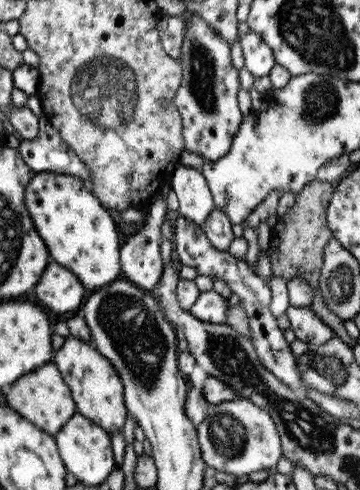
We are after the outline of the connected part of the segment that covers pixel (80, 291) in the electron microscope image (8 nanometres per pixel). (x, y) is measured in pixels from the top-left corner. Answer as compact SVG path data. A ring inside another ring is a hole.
M52 260L44 267L34 285L34 298L58 314L76 312L87 294L75 274Z

